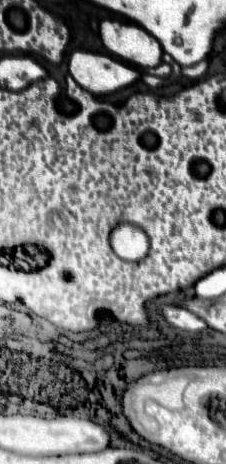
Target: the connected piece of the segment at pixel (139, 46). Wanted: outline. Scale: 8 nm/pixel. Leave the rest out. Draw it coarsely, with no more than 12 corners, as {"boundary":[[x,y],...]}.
{"boundary":[[100,22],[104,48],[142,68],[162,64],[162,46],[138,24]]}

